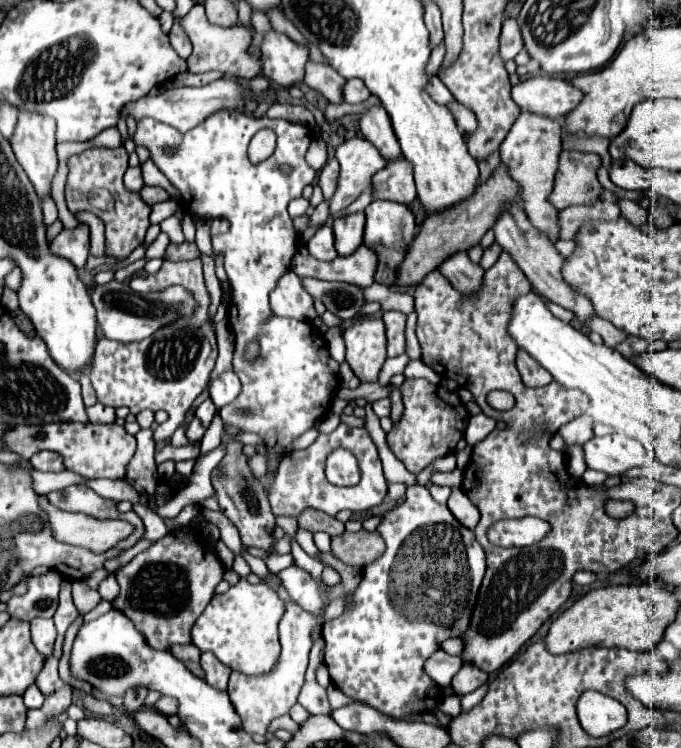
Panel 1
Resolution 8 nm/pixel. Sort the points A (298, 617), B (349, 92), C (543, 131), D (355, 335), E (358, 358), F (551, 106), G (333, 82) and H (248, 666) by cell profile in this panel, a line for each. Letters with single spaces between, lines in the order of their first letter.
A
B
C
D E
F
G
H

